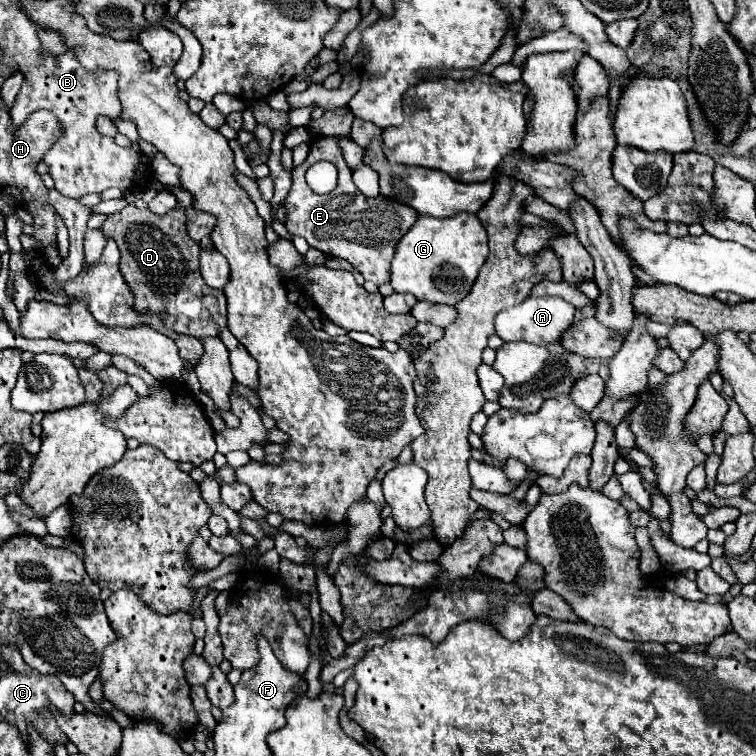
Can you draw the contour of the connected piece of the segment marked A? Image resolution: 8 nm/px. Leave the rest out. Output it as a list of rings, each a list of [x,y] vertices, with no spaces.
[[[528,297],[520,305],[496,315],[496,335],[504,343],[514,343],[514,341],[526,341],[534,345],[558,343],[562,333],[572,325],[574,311],[576,307],[566,303],[562,297]]]

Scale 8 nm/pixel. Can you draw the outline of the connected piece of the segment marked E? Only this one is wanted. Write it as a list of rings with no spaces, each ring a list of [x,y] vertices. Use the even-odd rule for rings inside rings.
[[[318,137],[312,141],[312,153],[308,161],[292,171],[292,189],[286,197],[288,221],[286,229],[290,235],[304,237],[310,247],[330,255],[346,259],[356,271],[362,273],[366,281],[382,285],[390,281],[390,263],[394,257],[394,249],[406,231],[414,225],[418,213],[408,205],[398,201],[390,201],[388,197],[366,197],[352,183],[352,171],[346,165],[340,147],[334,145],[332,137]],[[316,161],[332,161],[338,169],[338,185],[328,195],[316,195],[310,187],[306,187],[304,173]]]

